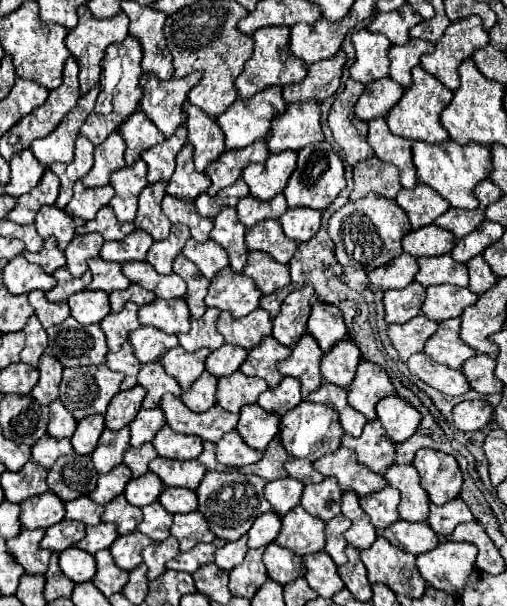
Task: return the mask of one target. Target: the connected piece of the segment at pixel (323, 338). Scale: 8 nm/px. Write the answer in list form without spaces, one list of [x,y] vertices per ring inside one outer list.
[[[314,300],[312,314],[308,320],[308,334],[316,338],[316,342],[324,354],[328,350],[332,350],[334,344],[338,344],[340,340],[346,338],[346,324],[342,320],[340,308],[336,308],[336,306],[326,308],[326,306],[332,306],[332,304]]]

